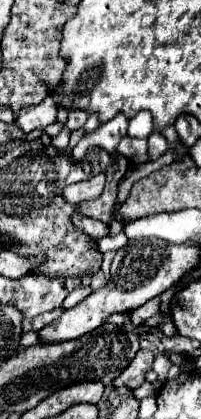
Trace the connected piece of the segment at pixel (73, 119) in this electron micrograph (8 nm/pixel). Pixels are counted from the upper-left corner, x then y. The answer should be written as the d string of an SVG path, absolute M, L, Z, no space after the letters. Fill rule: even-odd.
M70 111L70 115L68 115L68 123L66 123L66 127L68 127L70 131L76 131L76 129L80 129L80 127L84 127L84 123L86 123L86 119L88 119L88 113L86 113L86 111Z

